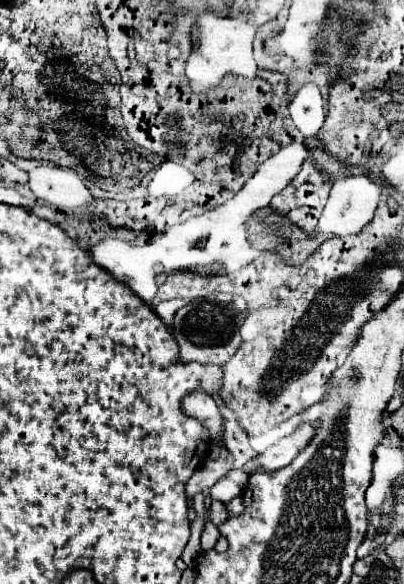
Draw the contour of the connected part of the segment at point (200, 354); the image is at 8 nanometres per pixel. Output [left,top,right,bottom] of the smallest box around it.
[174,303,242,365]

